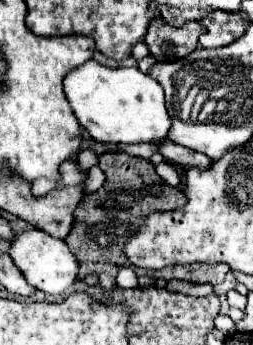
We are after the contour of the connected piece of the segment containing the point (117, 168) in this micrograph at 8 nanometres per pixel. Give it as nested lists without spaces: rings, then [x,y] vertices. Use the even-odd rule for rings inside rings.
[[[125,152],[101,154],[99,168],[107,176],[105,184],[97,192],[83,196],[75,210],[75,226],[65,242],[79,262],[79,278],[95,274],[99,278],[99,286],[105,292],[111,292],[115,290],[115,276],[121,266],[129,266],[141,274],[141,270],[129,264],[125,258],[123,244],[139,230],[149,214],[177,210],[187,202],[187,196],[179,188],[165,184],[155,174],[155,166],[145,158],[137,158]]]

